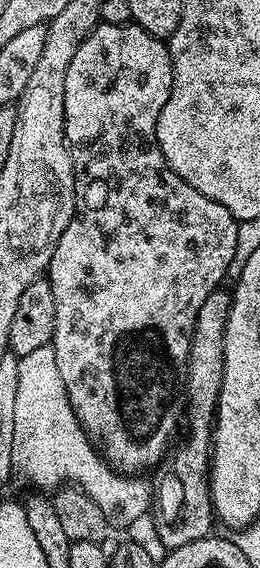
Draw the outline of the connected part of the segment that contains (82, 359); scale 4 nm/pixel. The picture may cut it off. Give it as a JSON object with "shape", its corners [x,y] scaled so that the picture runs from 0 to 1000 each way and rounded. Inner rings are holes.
{"shape":[[[504,37],[431,44],[381,39],[354,58],[292,86],[292,100],[262,114],[262,129],[246,136],[246,234],[254,255],[269,262],[269,282],[285,292],[285,380],[246,403],[231,424],[215,431],[215,445],[200,445],[200,460],[185,472],[185,489],[200,502],[200,525],[215,530],[215,579],[200,599],[212,614],[219,648],[231,650],[235,669],[262,692],[262,706],[304,738],[331,766],[388,796],[388,803],[450,831],[492,838],[527,838],[554,829],[604,824],[658,792],[654,771],[685,759],[692,724],[669,717],[638,717],[669,702],[669,673],[688,673],[692,650],[712,648],[731,629],[731,595],[754,572],[754,551],[769,551],[769,537],[800,523],[800,516],[842,511],[858,504],[854,489],[885,477],[885,461],[908,445],[908,421],[919,387],[862,361],[785,347],[723,319],[708,319],[646,290],[631,269],[600,241],[600,213],[615,192],[631,192],[631,178],[662,164],[662,136],[669,116],[654,106],[654,85],[627,70],[569,58],[550,48]]]}

